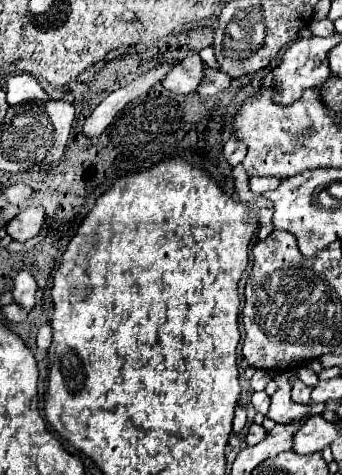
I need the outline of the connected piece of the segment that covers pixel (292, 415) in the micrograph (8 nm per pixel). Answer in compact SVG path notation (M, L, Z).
M291 371L273 375L273 381L277 383L277 391L275 391L275 395L271 395L271 409L269 409L267 417L281 425L289 425L289 423L305 419L305 417L321 415L325 411L325 403L315 403L315 401L309 401L307 405L293 403L291 383L289 383L291 375L293 375Z

